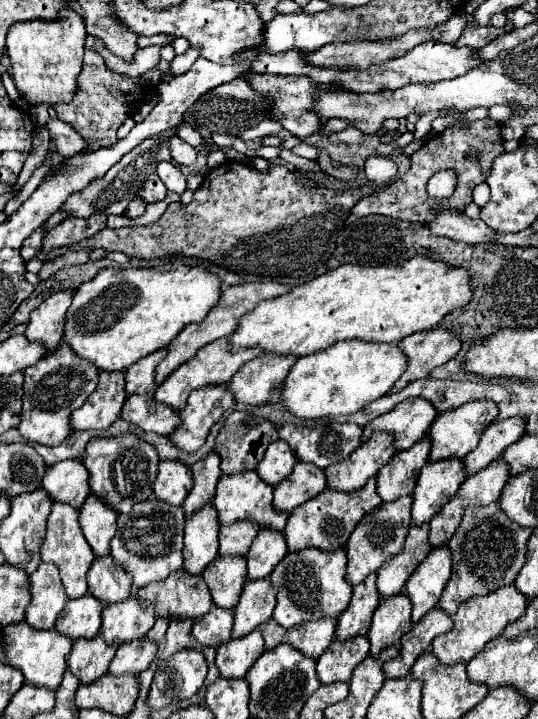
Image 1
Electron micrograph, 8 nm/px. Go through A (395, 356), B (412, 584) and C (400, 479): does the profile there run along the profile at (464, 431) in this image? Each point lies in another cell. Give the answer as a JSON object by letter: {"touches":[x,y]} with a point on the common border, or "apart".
{"A":"apart","B":"apart","C":{"touches":[430,446]}}

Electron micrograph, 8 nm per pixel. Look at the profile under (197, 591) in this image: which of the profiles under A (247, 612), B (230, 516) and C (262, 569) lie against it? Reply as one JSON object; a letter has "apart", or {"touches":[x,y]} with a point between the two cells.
{"A":"apart","B":"apart","C":"apart"}

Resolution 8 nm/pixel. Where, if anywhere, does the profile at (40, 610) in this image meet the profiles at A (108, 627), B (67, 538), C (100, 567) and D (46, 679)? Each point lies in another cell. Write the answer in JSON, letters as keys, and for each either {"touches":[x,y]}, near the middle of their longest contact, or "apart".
{"A":"apart","B":{"touches":[59,576]},"C":"apart","D":{"touches":[35,627]}}

